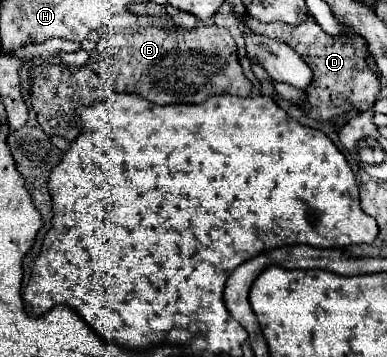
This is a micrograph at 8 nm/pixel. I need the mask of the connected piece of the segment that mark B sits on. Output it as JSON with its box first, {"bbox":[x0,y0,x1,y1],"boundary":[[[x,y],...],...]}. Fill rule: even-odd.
{"bbox":[31,25,251,141],"boundary":[[[201,25],[195,31],[177,29],[173,35],[167,35],[161,27],[147,27],[135,33],[125,35],[103,35],[97,41],[95,51],[91,51],[85,65],[53,65],[47,63],[43,67],[35,67],[31,101],[37,113],[37,121],[43,131],[51,135],[61,135],[73,141],[79,131],[75,109],[83,105],[95,105],[97,101],[105,101],[109,91],[113,93],[139,93],[147,101],[169,105],[169,103],[201,103],[211,95],[251,95],[251,81],[245,77],[237,43],[225,27],[217,25]],[[53,103],[63,105],[63,109],[71,111],[71,119],[65,119]]]}

